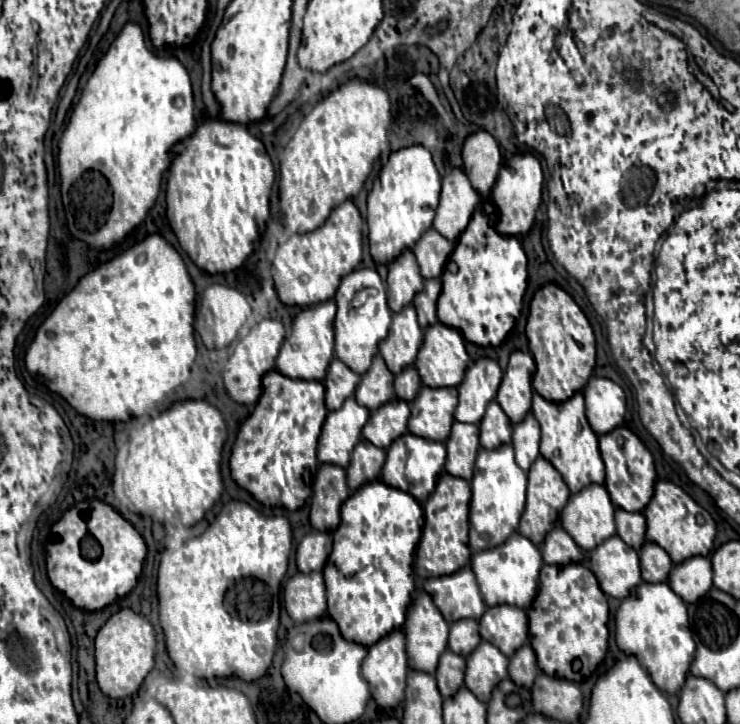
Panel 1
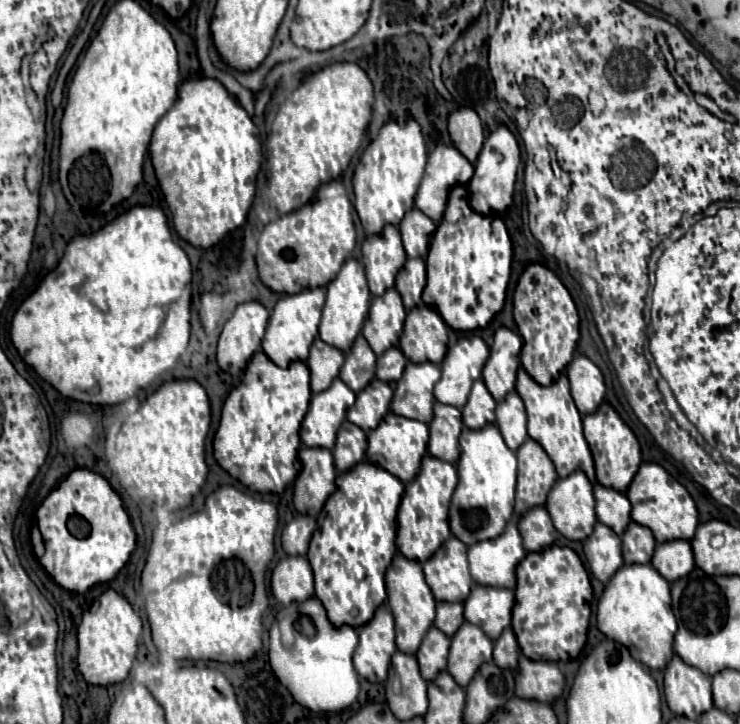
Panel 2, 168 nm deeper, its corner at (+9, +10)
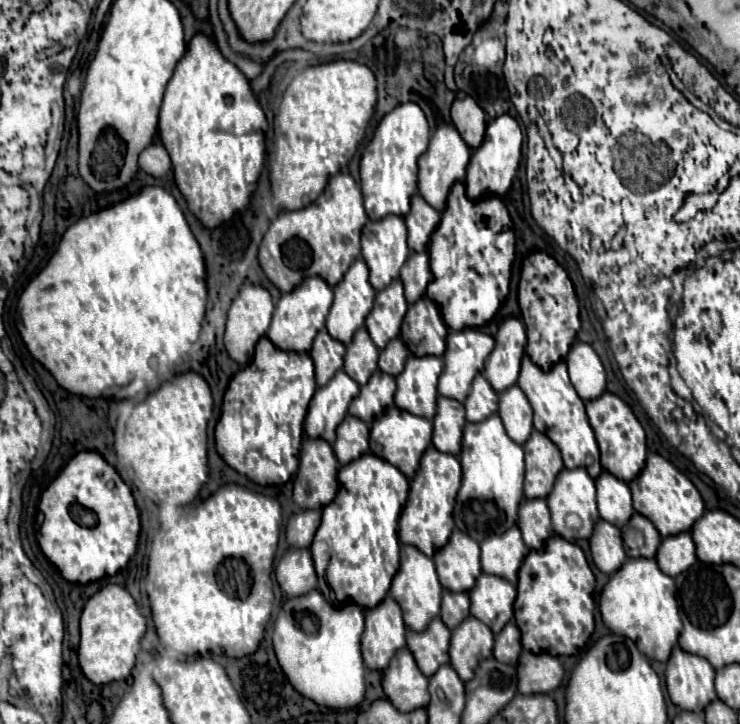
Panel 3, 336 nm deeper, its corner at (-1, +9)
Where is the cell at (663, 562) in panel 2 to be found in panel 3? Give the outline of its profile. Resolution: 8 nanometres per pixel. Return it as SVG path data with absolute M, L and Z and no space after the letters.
M682 532L664 538L656 554L656 562L660 570L664 570L664 574L668 576L676 576L688 570L688 566L696 562L696 546L692 542L692 536L688 532Z

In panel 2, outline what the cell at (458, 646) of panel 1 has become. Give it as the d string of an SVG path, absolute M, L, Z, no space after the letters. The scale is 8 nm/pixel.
M438 603L434 625L436 625L442 633L446 633L448 637L452 637L452 635L460 629L462 623L464 623L462 603Z

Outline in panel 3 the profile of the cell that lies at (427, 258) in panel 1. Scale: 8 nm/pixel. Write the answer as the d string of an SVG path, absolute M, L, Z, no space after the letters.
M420 194L412 196L412 208L404 216L406 228L408 228L408 248L414 252L426 252L430 244L430 236L440 224L440 212L434 210L420 198Z

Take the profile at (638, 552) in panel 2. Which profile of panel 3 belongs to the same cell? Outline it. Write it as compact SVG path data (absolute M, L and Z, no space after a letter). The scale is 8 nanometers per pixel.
M634 514L630 522L622 528L624 550L628 558L654 558L662 542L658 530L642 514Z

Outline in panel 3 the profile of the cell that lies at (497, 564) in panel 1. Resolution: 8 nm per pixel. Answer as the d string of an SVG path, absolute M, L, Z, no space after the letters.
M518 526L510 528L504 534L486 538L480 544L480 550L484 574L500 574L500 578L508 578L508 582L516 584L520 564L528 556L528 546L524 546Z

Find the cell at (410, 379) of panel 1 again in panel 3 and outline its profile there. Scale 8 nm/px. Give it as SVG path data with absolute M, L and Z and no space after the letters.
M394 338L392 342L388 342L388 346L380 352L380 360L378 366L382 372L398 376L404 370L404 362L408 360L408 350L404 346L404 342L400 338Z

